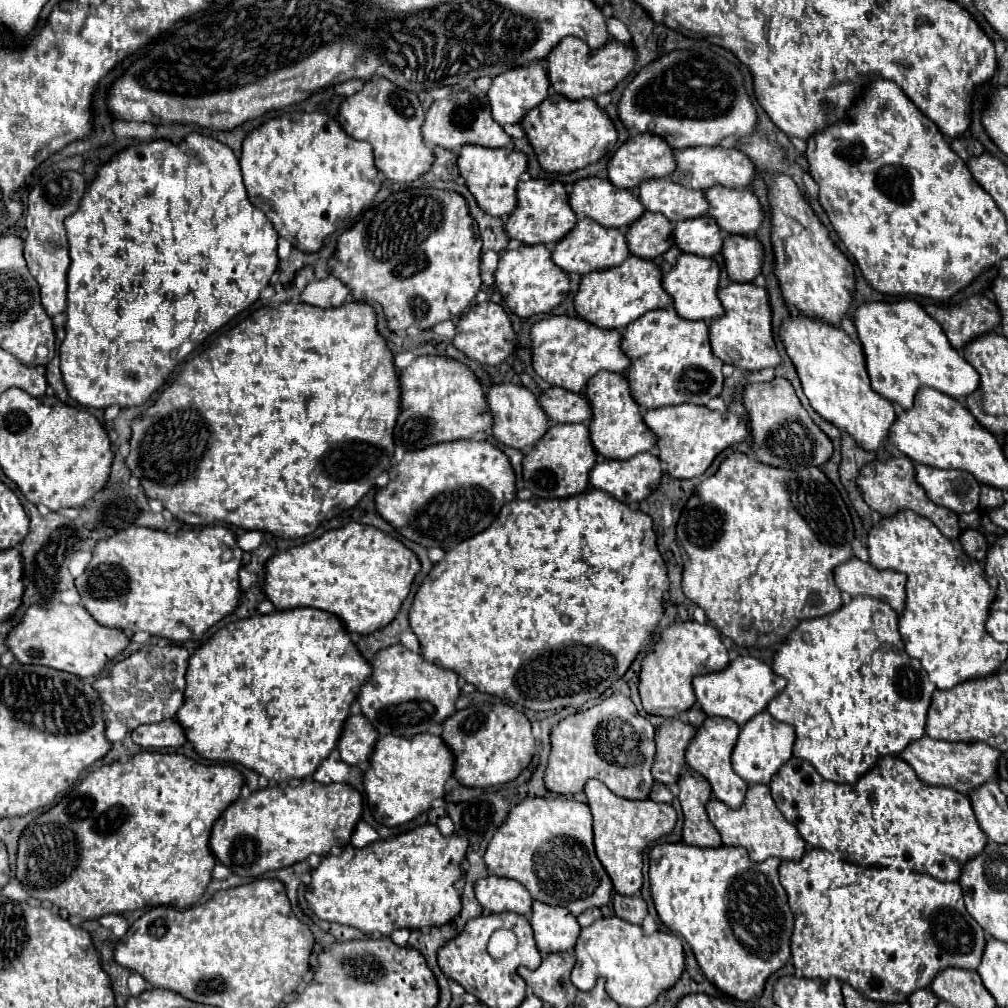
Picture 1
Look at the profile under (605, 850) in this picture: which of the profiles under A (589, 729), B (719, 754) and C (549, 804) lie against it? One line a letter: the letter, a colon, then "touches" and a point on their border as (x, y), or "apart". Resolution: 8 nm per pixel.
A: touches (612, 791)
B: apart
C: touches (595, 850)

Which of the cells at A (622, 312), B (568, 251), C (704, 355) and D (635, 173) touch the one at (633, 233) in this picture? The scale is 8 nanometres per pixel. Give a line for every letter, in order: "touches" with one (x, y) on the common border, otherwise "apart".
A: touches (641, 257)
B: touches (627, 242)
C: apart
D: apart

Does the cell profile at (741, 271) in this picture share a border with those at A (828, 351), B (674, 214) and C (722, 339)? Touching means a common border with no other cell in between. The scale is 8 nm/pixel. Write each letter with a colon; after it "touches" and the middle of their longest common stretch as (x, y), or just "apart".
A: apart
B: apart
C: touches (742, 282)

